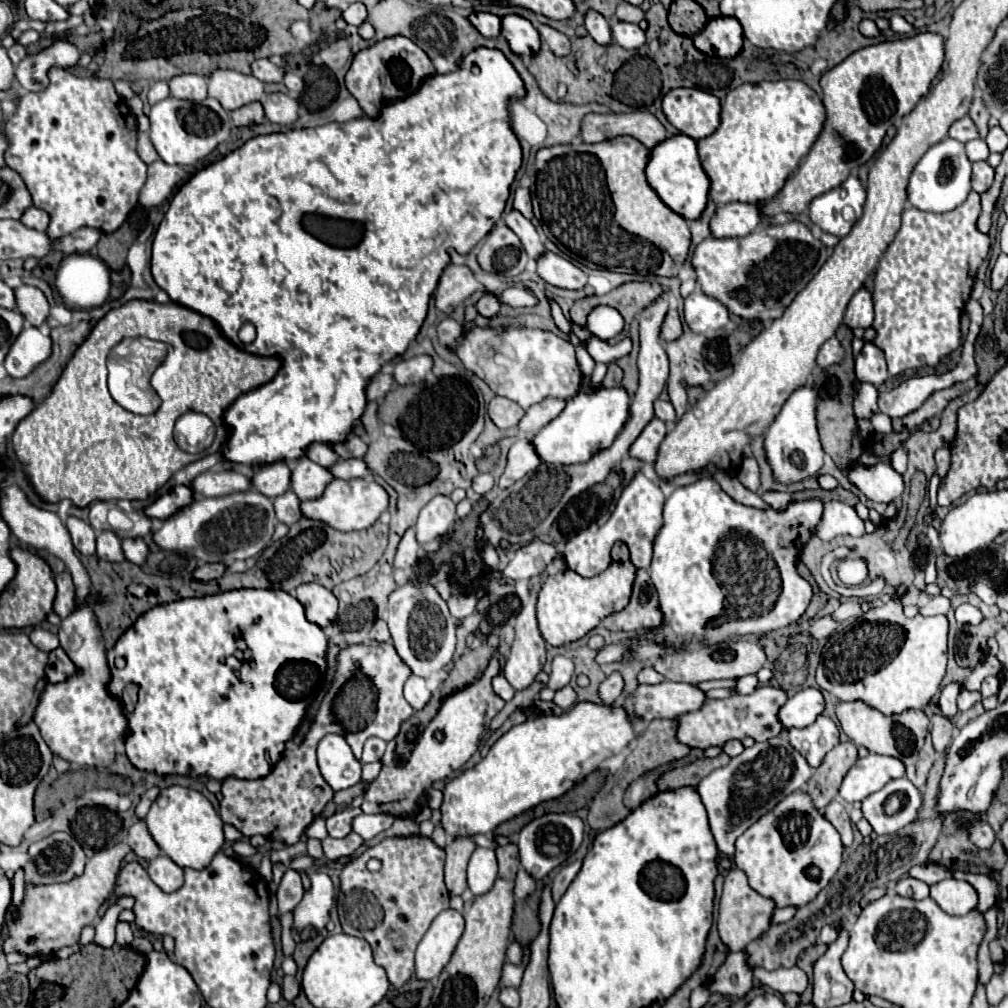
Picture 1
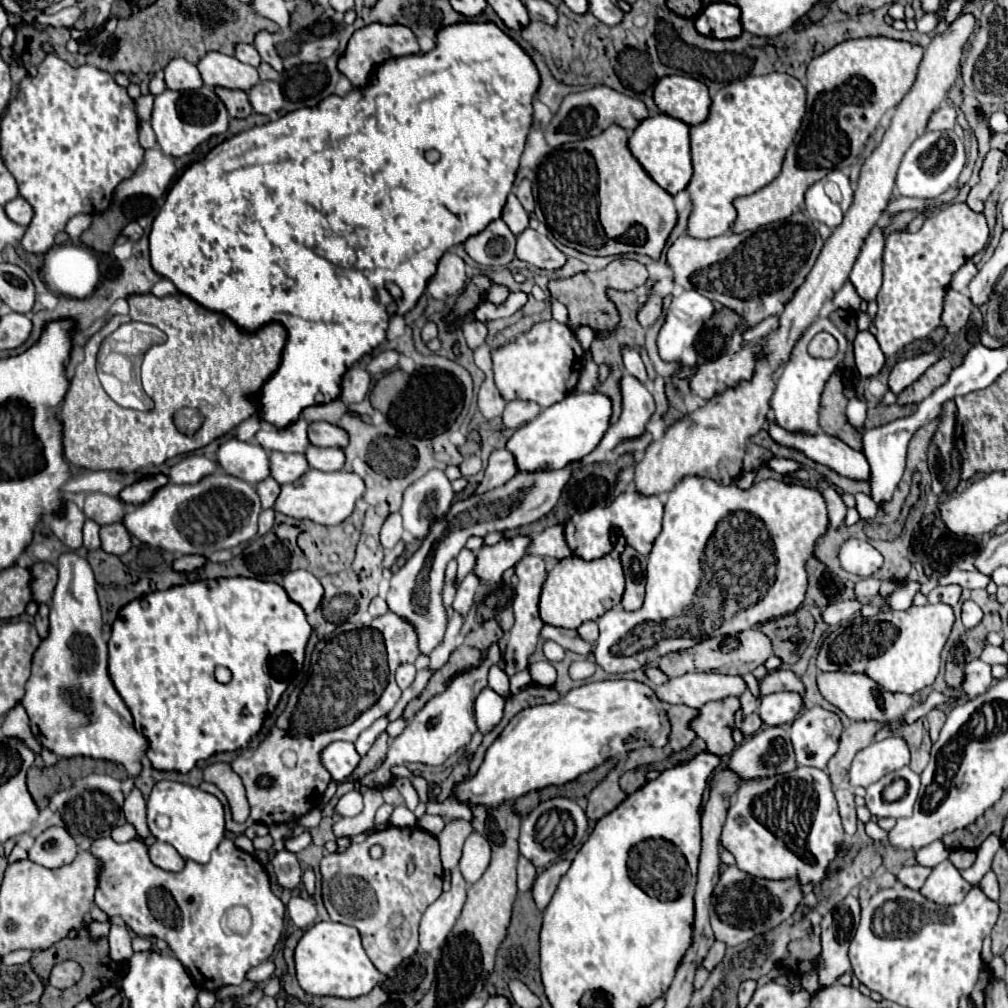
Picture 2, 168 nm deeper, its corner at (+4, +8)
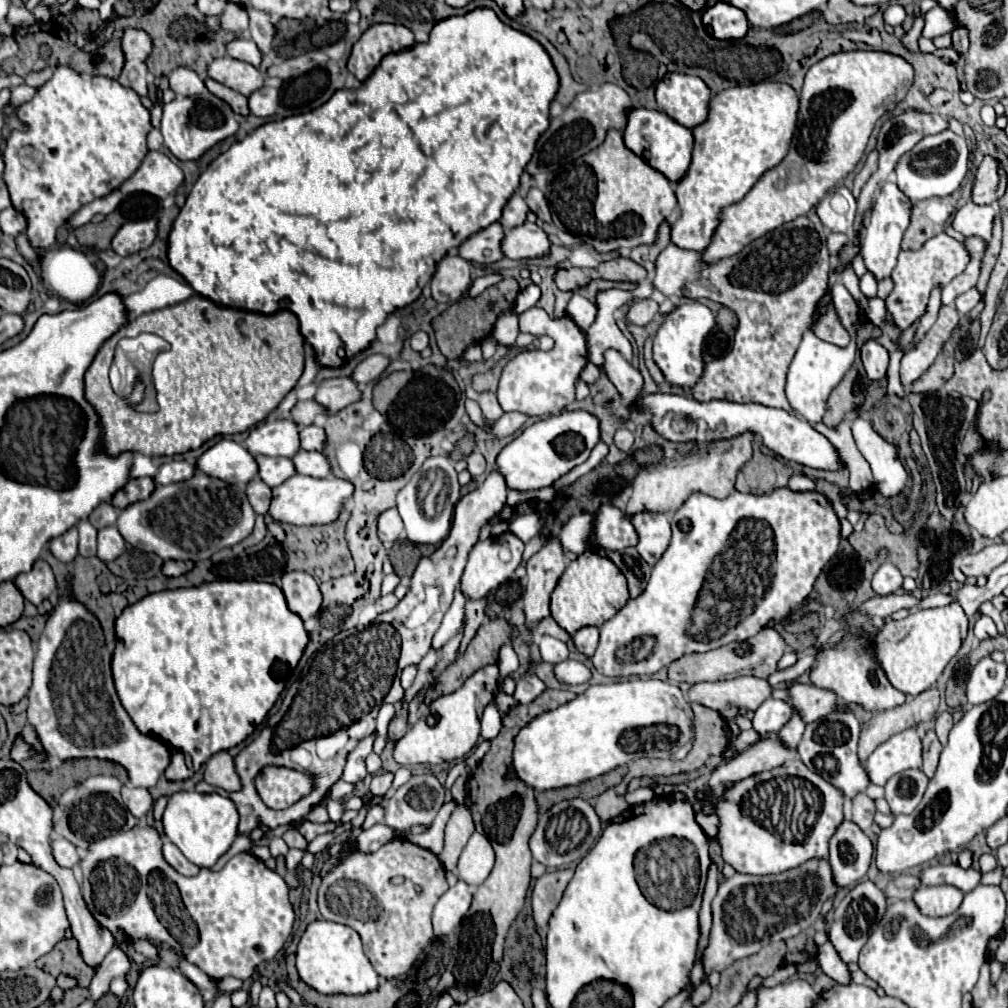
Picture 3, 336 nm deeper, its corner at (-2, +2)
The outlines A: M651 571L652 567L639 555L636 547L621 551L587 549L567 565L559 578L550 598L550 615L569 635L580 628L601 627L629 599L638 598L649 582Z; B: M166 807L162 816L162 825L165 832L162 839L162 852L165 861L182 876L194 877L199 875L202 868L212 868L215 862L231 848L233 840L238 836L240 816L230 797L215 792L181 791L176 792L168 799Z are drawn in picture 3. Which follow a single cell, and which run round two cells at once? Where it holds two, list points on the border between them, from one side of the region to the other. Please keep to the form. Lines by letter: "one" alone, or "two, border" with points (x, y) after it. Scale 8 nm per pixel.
A: two, border (599, 551), (624, 576), (630, 598)
B: two, border (165, 835), (190, 861), (201, 869)

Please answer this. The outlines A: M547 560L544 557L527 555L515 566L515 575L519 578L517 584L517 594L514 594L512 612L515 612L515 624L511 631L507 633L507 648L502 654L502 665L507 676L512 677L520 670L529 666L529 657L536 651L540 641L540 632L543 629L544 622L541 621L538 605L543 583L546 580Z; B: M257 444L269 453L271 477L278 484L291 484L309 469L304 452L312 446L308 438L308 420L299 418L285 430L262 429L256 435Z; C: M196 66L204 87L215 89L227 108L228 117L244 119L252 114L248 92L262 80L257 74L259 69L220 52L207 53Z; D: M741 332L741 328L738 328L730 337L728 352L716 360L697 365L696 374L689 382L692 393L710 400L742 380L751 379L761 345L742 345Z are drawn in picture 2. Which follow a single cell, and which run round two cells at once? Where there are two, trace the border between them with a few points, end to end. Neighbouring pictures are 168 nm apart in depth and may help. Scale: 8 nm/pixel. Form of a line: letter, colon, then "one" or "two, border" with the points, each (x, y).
A: one
B: two, border (269, 453), (272, 450), (277, 450), (303, 454)
C: two, border (214, 88), (220, 86), (229, 89), (240, 89), (247, 93)
D: one

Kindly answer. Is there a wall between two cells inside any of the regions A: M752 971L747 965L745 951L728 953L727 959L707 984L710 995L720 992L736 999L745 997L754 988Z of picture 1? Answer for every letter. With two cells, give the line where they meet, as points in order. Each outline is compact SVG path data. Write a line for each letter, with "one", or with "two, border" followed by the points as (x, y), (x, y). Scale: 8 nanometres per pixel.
A: one

